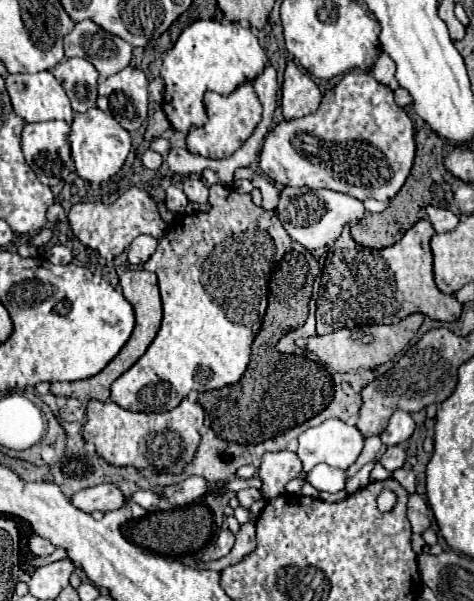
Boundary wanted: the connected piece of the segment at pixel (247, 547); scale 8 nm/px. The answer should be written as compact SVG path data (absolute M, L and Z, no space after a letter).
M248 521L248 523L244 523L244 525L240 527L240 531L236 533L236 545L234 545L234 549L232 549L226 557L222 557L222 559L218 559L218 561L208 561L208 563L196 561L196 567L198 567L198 569L222 571L224 567L228 567L228 565L238 563L240 559L244 559L244 557L246 557L248 553L252 553L254 549L256 549L256 523L254 523L254 521Z

